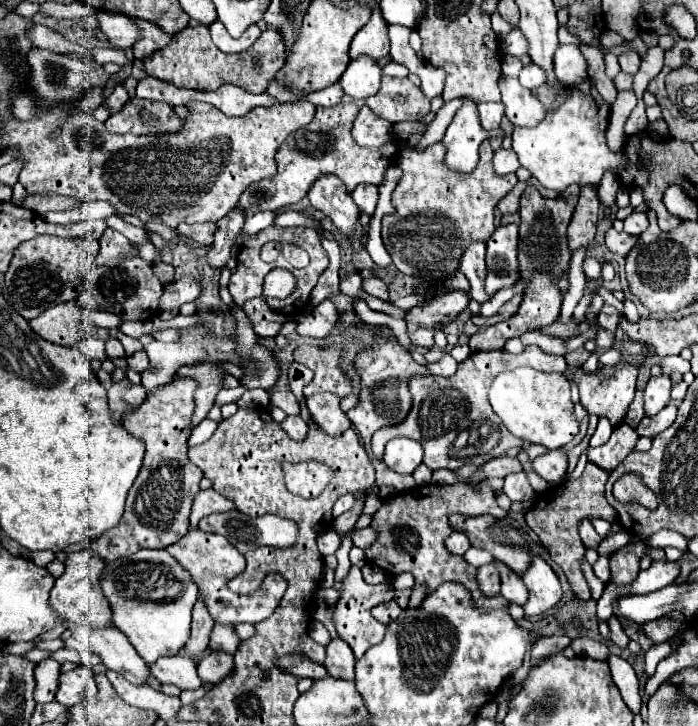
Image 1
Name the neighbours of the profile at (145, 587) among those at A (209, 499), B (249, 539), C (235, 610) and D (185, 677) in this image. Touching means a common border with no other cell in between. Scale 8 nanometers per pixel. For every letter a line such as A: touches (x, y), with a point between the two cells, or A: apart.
A: apart
B: apart
C: touches (184, 569)
D: touches (164, 656)

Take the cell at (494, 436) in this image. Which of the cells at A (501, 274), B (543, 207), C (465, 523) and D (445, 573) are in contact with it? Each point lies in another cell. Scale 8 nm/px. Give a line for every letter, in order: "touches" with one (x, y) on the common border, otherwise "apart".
A: apart
B: touches (488, 350)
C: apart
D: touches (424, 484)

